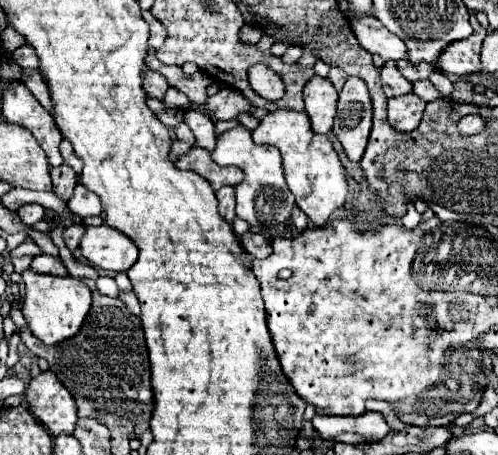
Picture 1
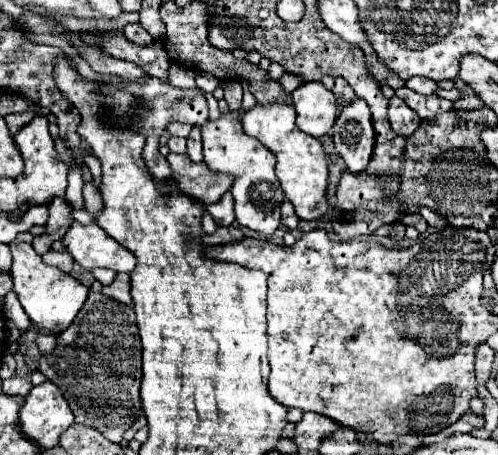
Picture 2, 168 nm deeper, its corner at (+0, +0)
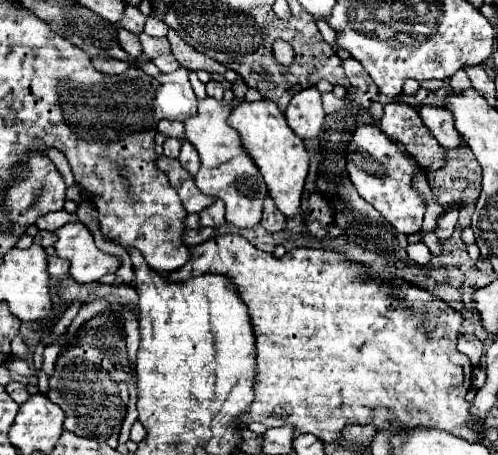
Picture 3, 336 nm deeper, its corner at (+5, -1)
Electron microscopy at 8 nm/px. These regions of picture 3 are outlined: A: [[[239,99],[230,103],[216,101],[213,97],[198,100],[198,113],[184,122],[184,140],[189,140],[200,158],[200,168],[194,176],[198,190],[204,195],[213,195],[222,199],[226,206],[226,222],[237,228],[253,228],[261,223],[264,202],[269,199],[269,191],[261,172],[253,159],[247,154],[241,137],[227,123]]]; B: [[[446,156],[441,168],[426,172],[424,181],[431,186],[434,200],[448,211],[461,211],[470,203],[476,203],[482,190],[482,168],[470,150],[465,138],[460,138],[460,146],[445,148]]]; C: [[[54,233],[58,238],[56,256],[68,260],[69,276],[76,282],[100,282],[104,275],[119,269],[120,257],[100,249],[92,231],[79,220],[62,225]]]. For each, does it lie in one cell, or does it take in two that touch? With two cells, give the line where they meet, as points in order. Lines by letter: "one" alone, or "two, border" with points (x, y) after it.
A: one
B: one
C: one

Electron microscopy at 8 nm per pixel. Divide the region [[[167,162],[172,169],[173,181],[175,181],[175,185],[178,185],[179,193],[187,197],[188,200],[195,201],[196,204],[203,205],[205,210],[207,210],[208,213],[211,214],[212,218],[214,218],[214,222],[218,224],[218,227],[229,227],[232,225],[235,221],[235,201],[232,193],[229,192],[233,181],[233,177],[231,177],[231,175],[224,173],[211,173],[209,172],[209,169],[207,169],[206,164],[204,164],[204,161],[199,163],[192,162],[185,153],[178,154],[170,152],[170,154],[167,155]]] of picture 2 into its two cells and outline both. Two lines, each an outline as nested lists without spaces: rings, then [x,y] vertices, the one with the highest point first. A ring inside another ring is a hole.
[[[170,152],[167,162],[173,173],[178,191],[188,200],[208,207],[226,194],[232,187],[233,177],[224,173],[211,173],[203,162],[190,161],[185,153]]]
[[[231,192],[223,194],[218,202],[205,207],[205,210],[214,218],[218,227],[229,227],[235,221],[235,201]]]

